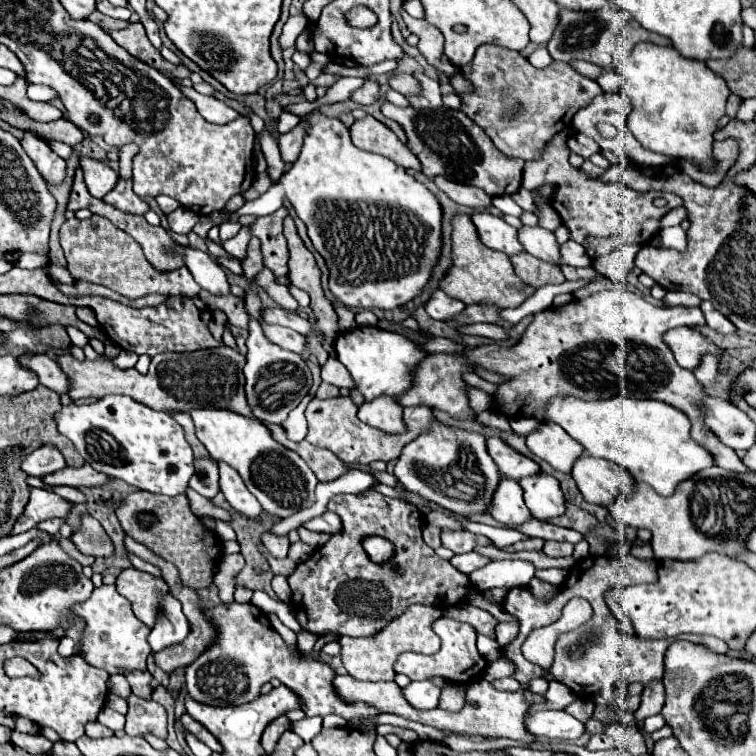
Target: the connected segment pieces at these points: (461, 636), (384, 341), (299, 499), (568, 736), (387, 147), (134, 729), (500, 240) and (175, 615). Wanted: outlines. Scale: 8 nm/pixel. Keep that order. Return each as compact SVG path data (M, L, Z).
M439 618L433 624L433 630L437 632L437 636L441 638L441 650L433 656L423 656L423 654L401 654L401 658L395 664L395 670L399 674L407 674L411 680L427 680L431 676L443 676L447 680L455 680L459 684L471 684L475 678L481 676L481 672L485 670L485 658L477 652L477 632L469 624L461 624L457 620L449 620L449 618Z
M357 326L341 332L335 340L335 352L355 380L359 392L365 396L365 402L371 402L379 396L393 396L399 400L413 388L413 372L427 356L413 340L377 326Z
M191 410L189 414L195 422L197 438L205 444L211 458L235 468L247 490L261 502L267 514L283 520L297 510L315 504L317 478L313 470L299 458L299 454L275 442L261 422L229 410Z
M543 710L543 712L533 712L525 716L525 728L535 734L535 736L547 736L551 740L575 740L585 734L585 724L567 714L565 710Z
M373 116L355 120L355 124L351 126L351 140L361 150L381 154L403 168L419 170L419 162L409 152L409 148L405 144L401 144L397 140L397 136L383 122L375 120Z
M129 696L129 712L125 732L129 736L153 734L157 738L167 738L167 712L159 702L143 700L139 696Z
M477 212L471 216L481 242L491 248L491 250L499 250L505 252L507 256L515 256L525 252L523 244L519 242L519 234L513 226L509 226L503 218L497 218L489 212Z
M165 596L163 606L165 610L161 610L161 618L147 638L153 652L181 644L189 636L189 620L181 610L181 602L173 596Z

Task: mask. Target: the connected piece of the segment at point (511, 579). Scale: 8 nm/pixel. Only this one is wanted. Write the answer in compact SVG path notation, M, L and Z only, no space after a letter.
M501 560L501 562L489 562L487 566L473 572L471 580L479 590L491 590L497 586L515 588L515 586L527 586L533 574L535 568L531 562Z

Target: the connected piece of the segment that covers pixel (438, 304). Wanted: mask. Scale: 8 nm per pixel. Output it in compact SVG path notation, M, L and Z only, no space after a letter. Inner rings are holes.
M437 290L431 296L431 300L425 304L425 310L427 310L427 314L433 320L449 322L449 320L453 320L457 314L461 314L465 310L465 304L461 300L455 300L451 296L445 296L443 290Z

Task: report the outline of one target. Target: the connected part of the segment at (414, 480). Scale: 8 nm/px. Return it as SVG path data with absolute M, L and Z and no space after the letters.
M445 424L433 426L431 432L421 434L401 450L395 464L395 476L405 488L465 516L489 512L493 494L501 480L495 462L487 454L483 436L467 430L447 428Z

